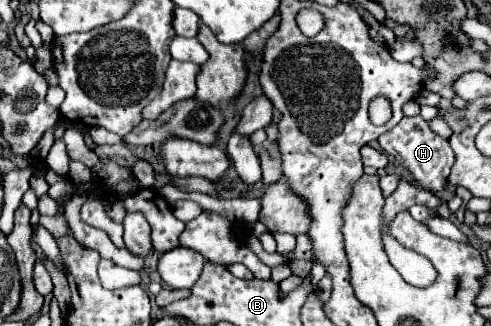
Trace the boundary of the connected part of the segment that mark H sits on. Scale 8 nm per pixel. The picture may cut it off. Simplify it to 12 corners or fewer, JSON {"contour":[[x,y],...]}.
{"contour":[[422,116],[378,136],[428,190],[446,186],[454,152]]}

